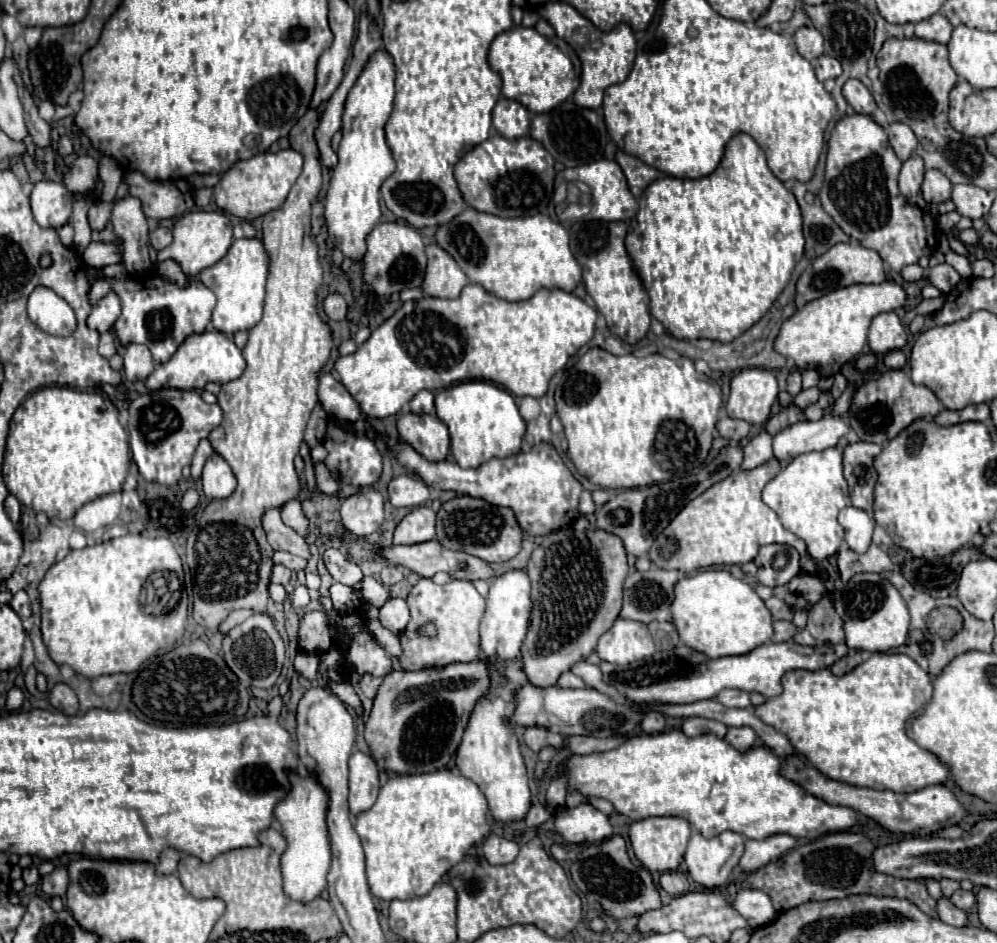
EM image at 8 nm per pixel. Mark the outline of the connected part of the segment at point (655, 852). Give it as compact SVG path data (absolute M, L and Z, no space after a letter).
M644 818L634 822L628 834L636 858L650 872L668 872L668 870L676 870L684 858L686 844L690 838L690 824L684 818Z

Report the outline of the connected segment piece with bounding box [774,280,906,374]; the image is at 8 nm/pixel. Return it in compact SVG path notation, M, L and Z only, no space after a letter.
M896 282L882 284L854 284L838 288L818 300L804 304L796 314L786 318L774 340L774 350L786 358L792 358L800 370L820 366L834 368L834 374L856 358L866 344L870 320L880 312L896 310L906 302L904 290Z

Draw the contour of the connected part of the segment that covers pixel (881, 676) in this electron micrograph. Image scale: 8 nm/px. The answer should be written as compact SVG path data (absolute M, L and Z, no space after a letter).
M872 654L866 662L858 664L844 676L834 676L828 668L814 672L786 672L786 676L782 676L782 694L766 698L764 704L754 706L754 714L762 722L786 734L794 750L832 780L842 780L846 784L874 790L916 792L918 788L926 788L930 784L944 784L948 776L946 766L932 752L908 740L904 732L906 720L918 708L926 706L930 696L932 678L922 668L918 668L914 660L904 654Z

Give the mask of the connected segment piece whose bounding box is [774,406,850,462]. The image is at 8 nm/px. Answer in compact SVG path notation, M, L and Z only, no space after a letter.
M828 406L820 420L798 422L794 426L784 428L780 434L774 436L774 456L780 462L790 462L794 456L812 450L826 450L838 444L850 432L850 424L832 412Z

